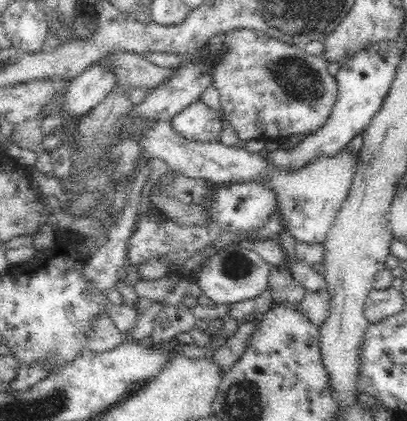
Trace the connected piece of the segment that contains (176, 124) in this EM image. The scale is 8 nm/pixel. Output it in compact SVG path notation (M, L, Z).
M201 100L192 103L172 118L172 127L185 139L208 142L219 139L221 122L218 120L218 111L210 108Z

